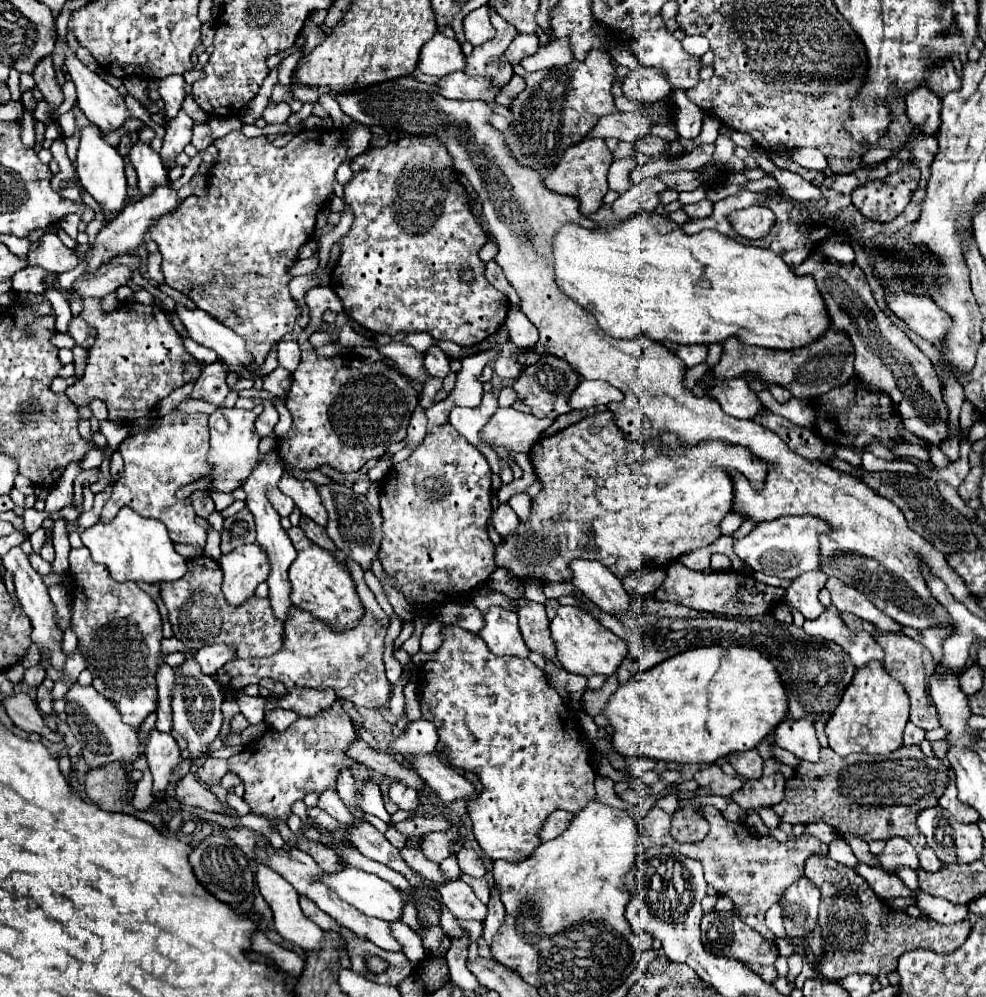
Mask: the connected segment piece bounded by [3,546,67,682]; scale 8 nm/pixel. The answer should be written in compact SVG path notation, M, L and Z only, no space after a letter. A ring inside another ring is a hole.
M15 546L9 550L9 554L5 554L5 560L3 560L3 566L5 570L13 572L15 576L15 594L25 610L25 614L29 616L31 624L33 624L33 634L31 634L31 640L35 642L35 646L39 648L39 654L41 658L47 658L49 662L49 668L45 670L47 672L47 678L51 678L53 682L57 682L63 674L63 668L65 668L65 658L67 654L63 652L61 648L61 642L63 642L63 632L59 630L57 626L57 616L55 616L55 606L49 598L49 592L47 592L47 586L43 584L43 578L33 570L33 566L29 564L29 558L25 556L25 552Z

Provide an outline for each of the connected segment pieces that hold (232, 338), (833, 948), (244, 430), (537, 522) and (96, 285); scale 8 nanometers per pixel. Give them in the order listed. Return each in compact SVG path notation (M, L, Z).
M181 304L175 306L175 312L181 318L183 326L187 328L191 340L205 348L215 350L217 356L223 358L229 366L251 370L257 368L257 364L253 364L253 360L249 358L249 352L245 350L245 340L227 326L223 326L219 320L213 320L211 314L201 312L199 308L191 310Z
M809 858L805 864L805 876L819 888L819 926L823 938L823 958L819 962L819 974L831 980L843 980L849 974L877 974L887 976L897 968L897 960L903 952L925 948L937 954L955 952L969 936L969 918L955 924L939 924L929 918L915 918L905 912L883 912L883 900L867 886L853 868L837 864L831 858Z
M219 408L209 416L209 432L211 432L211 448L207 454L207 462L211 470L211 492L233 492L243 486L243 482L253 472L255 464L259 462L259 434L255 432L255 412L253 410L239 410L239 408Z
M597 412L553 436L537 440L529 458L541 492L533 498L529 520L519 522L515 534L505 536L495 548L495 564L497 568L507 568L519 582L535 578L541 584L571 582L573 574L569 564L575 558L597 560L619 580L649 564L657 568L667 566L683 554L713 544L721 536L719 524L733 508L733 480L727 468L741 472L753 486L761 486L765 478L763 462L757 462L749 450L723 442L701 442L701 446L693 446L689 454L681 454L681 450L677 450L677 438L663 434L645 444L623 438L621 448L621 430L609 412Z
M115 256L111 258L105 266L99 266L93 274L85 274L85 276L79 276L71 290L75 296L79 296L81 300L83 298L105 298L107 294L115 292L119 286L123 286L125 282L129 282L131 278L131 268L107 268L109 264L133 264L133 258L125 258L125 256Z

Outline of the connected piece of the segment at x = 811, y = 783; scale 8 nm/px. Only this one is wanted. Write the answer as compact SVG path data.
M827 746L827 748L821 748L821 758L815 764L799 762L795 766L795 776L791 780L787 780L787 786L785 786L785 802L779 802L773 810L781 816L783 822L789 822L793 826L825 822L831 828L835 828L839 836L853 834L853 836L863 838L865 842L889 840L893 836L901 836L913 844L913 848L919 856L921 868L927 872L937 872L941 868L941 862L935 856L935 852L927 846L925 836L919 832L915 820L925 808L937 806L937 800L941 798L941 794L945 792L945 788L949 784L949 776L951 776L951 768L937 758L925 756L919 746L913 746L913 748L903 746L901 750L895 750L893 754L889 754L885 758L865 756L865 754L857 754L857 758L855 756L841 758L841 756L833 754L833 750L829 750L829 746Z

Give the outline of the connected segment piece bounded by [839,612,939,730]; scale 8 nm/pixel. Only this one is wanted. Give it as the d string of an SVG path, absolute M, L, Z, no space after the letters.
M839 612L839 616L841 616L841 620L845 622L847 628L857 628L857 630L869 632L869 634L875 638L875 642L885 650L883 668L889 672L891 678L899 680L899 682L905 686L905 690L907 690L907 694L909 694L909 698L911 698L911 722L913 722L915 726L923 728L923 730L939 728L939 716L937 716L937 710L935 710L935 706L933 706L933 702L931 702L931 698L929 698L929 686L931 686L931 678L933 678L933 674L935 674L937 664L933 662L933 656L929 654L929 650L925 650L925 646L921 646L921 644L915 642L913 638L905 636L903 632L899 632L899 634L893 634L893 632L891 632L891 634L879 634L873 624L865 622L865 620L861 620L861 618L853 616L853 614Z

